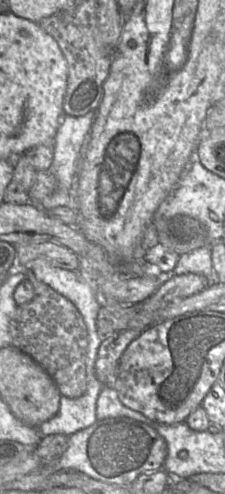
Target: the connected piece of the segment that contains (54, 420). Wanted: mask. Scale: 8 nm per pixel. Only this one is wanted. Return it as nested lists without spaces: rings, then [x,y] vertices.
[[[97,330],[88,331],[88,348],[86,354],[87,389],[78,398],[60,397],[60,407],[55,416],[41,423],[38,430],[42,436],[64,434],[70,436],[75,432],[93,425],[96,421],[96,402],[104,387],[96,378],[95,361],[102,339]]]

